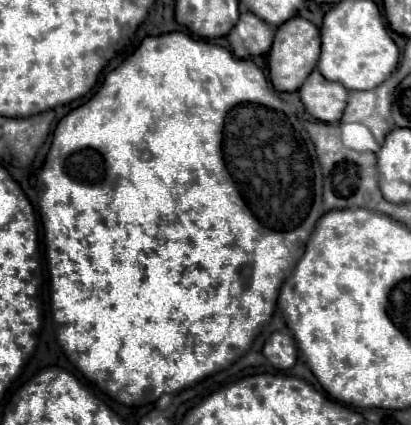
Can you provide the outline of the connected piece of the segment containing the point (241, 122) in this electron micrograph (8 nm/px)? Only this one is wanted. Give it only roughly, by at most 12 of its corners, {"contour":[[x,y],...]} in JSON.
{"contour":[[144,38],[36,190],[110,398],[234,364],[324,214],[252,60]]}

